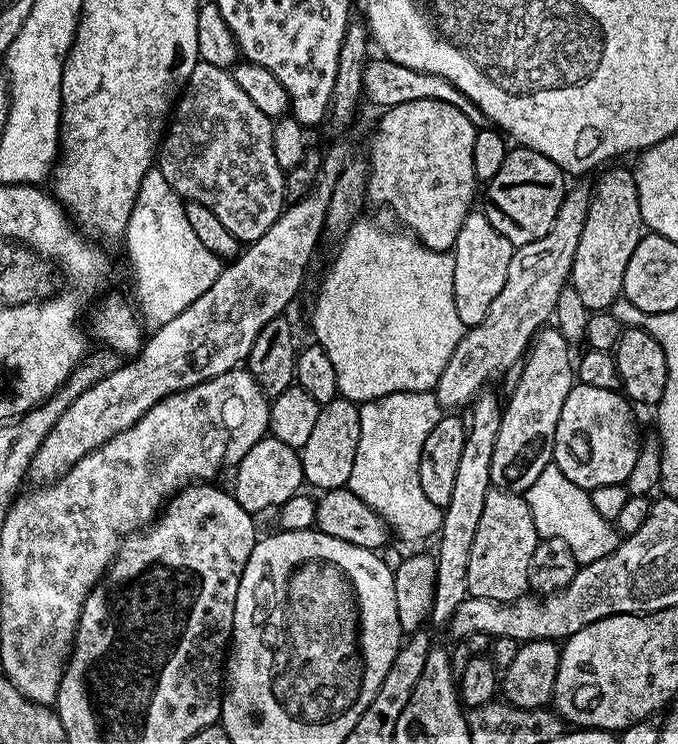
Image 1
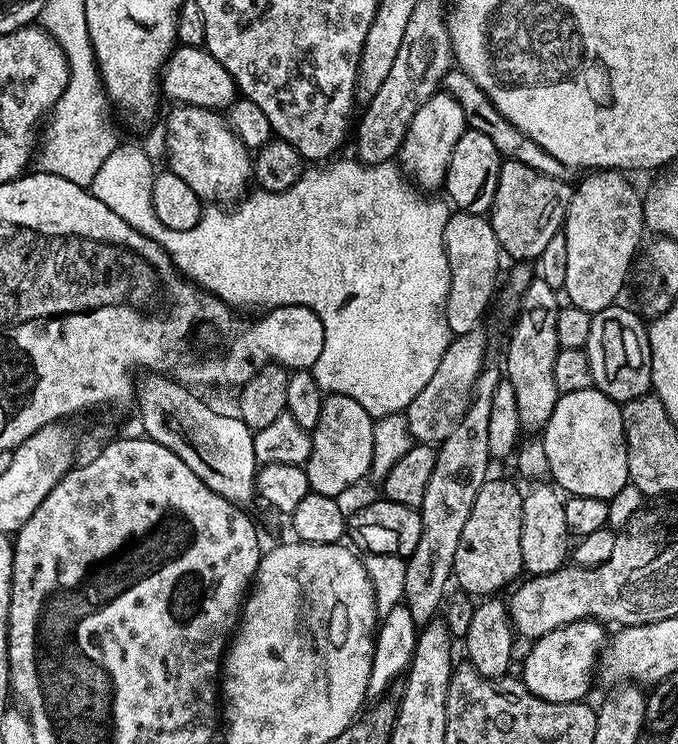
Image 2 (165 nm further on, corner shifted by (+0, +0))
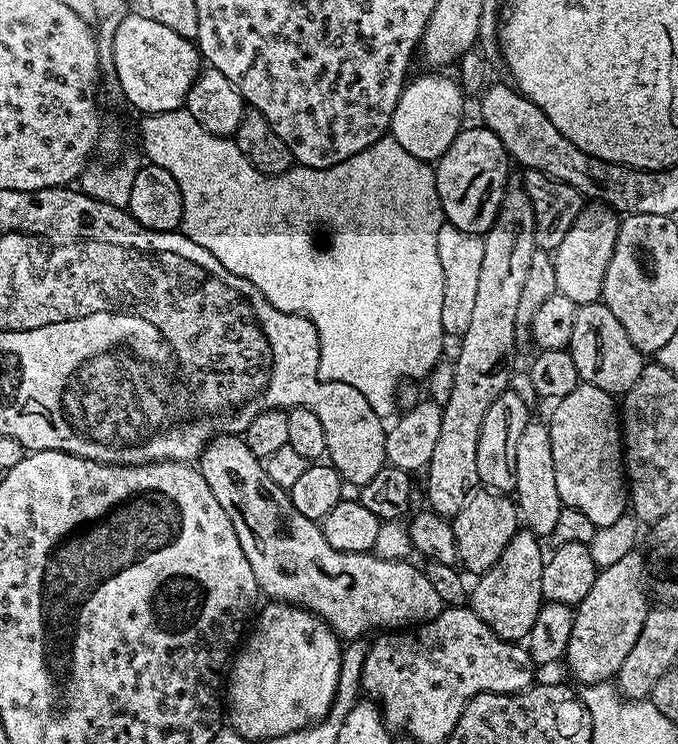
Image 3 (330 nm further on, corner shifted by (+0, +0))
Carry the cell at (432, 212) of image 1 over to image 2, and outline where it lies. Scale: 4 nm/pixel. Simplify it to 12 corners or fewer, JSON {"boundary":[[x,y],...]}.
{"boundary":[[448,91],[418,106],[398,153],[421,190],[439,189],[468,123]]}

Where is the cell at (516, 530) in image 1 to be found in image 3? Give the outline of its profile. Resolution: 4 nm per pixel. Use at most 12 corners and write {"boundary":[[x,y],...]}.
{"boundary":[[476,490],[451,517],[465,573],[490,570],[518,530],[515,499]]}

